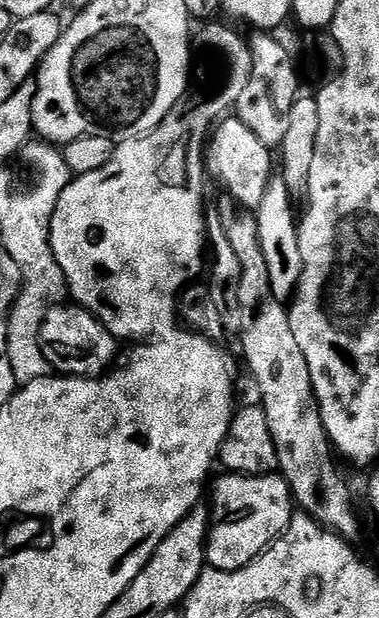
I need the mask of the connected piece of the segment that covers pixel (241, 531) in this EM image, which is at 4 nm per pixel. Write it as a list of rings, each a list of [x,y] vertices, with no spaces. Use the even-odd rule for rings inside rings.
[[[225,472],[224,477],[216,481],[216,486],[211,486],[210,497],[210,524],[208,527],[208,543],[206,546],[206,561],[211,568],[218,571],[233,573],[246,567],[260,556],[276,538],[281,537],[286,531],[294,512],[292,489],[287,481],[280,475],[267,477],[244,477],[241,473]]]

